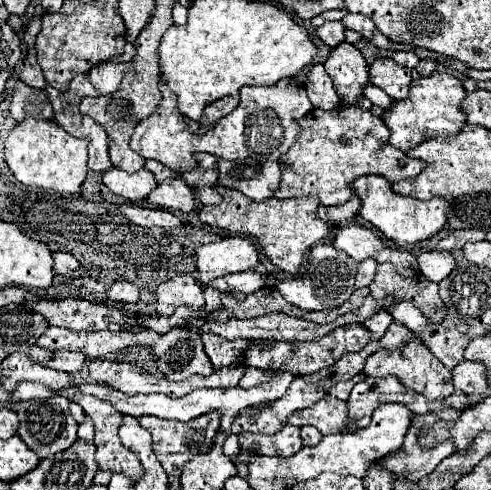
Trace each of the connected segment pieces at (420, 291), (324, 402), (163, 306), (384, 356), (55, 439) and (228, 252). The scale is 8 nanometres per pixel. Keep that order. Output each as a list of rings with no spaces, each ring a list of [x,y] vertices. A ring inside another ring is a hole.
[[[380,263],[374,281],[370,283],[370,295],[376,301],[392,297],[394,305],[400,301],[412,301],[432,323],[442,323],[446,307],[438,297],[438,285],[426,277],[402,277],[390,263]]]
[[[324,395],[312,407],[288,415],[286,425],[296,425],[296,427],[314,425],[322,435],[342,433],[346,427],[346,403],[334,399],[332,395]]]
[[[174,275],[156,287],[156,311],[158,315],[170,315],[180,305],[198,311],[204,307],[204,295],[200,285],[182,285],[182,275]]]
[[[410,341],[406,343],[406,347],[402,347],[402,351],[378,351],[374,355],[370,355],[366,359],[366,365],[364,365],[364,373],[368,377],[388,377],[388,375],[394,375],[404,387],[410,387],[414,389],[416,393],[422,393],[424,397],[428,399],[446,399],[454,393],[454,387],[452,387],[452,371],[444,367],[444,363],[434,357],[430,353],[430,349],[424,345],[424,343],[418,343],[418,341]]]
[[[54,395],[54,397],[48,397],[46,401],[44,399],[30,399],[30,401],[22,401],[18,403],[16,407],[16,413],[18,413],[18,419],[20,419],[20,429],[18,429],[18,435],[22,437],[22,441],[40,457],[40,459],[46,459],[54,453],[60,453],[64,451],[66,447],[70,447],[70,443],[74,443],[74,439],[78,437],[76,431],[78,431],[78,423],[72,419],[70,411],[68,411],[68,399],[66,397],[60,397],[60,395]]]
[[[224,237],[196,249],[196,279],[202,285],[208,285],[208,281],[228,273],[244,273],[256,265],[256,247],[246,237]]]

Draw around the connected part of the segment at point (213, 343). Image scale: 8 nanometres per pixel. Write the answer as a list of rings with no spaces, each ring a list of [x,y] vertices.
[[[202,335],[202,343],[204,343],[204,351],[210,357],[210,363],[214,365],[214,369],[220,369],[220,367],[240,363],[249,341],[245,339],[230,341],[220,335]]]

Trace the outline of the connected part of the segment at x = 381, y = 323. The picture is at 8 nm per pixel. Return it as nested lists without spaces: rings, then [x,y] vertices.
[[[378,311],[376,315],[372,315],[370,319],[366,319],[364,321],[364,327],[372,333],[372,339],[382,339],[384,337],[384,333],[386,333],[386,329],[388,329],[388,325],[392,323],[392,315],[388,313],[388,311]]]

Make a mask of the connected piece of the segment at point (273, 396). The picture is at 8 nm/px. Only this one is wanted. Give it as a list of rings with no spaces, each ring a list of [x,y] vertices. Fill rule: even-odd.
[[[276,371],[274,377],[268,381],[268,383],[262,383],[262,385],[256,385],[252,389],[242,389],[240,385],[238,387],[230,387],[230,389],[196,389],[184,397],[178,397],[178,399],[170,399],[166,395],[124,395],[122,391],[116,391],[112,387],[104,387],[104,385],[96,385],[92,383],[90,387],[94,389],[96,387],[96,397],[98,399],[108,399],[120,413],[124,415],[134,415],[134,417],[142,417],[142,415],[154,415],[154,417],[160,417],[160,419],[174,419],[174,421],[190,421],[194,417],[200,417],[208,411],[220,411],[222,413],[221,427],[222,431],[228,431],[230,425],[232,425],[232,419],[234,415],[238,415],[238,411],[246,409],[246,407],[252,407],[252,405],[258,405],[258,403],[266,403],[266,401],[276,401],[280,399],[286,389],[290,387],[290,381],[294,379],[292,373],[286,373],[286,371]],[[104,387],[106,393],[100,393]]]

